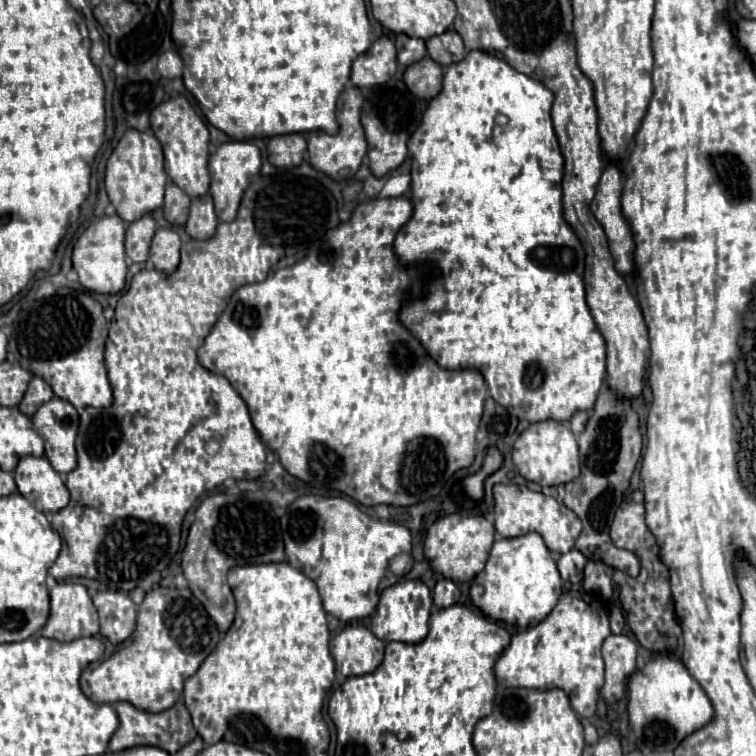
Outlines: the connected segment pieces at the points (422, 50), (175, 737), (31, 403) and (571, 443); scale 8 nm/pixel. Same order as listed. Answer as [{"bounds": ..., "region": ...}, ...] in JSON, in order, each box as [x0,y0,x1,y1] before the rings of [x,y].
[{"bounds":[397,35,426,65],"region":[[[397,35],[397,59],[401,65],[411,65],[426,56],[426,44],[423,39]]]},{"bounds":[109,701,197,753],"region":[[[177,701],[171,709],[165,709],[161,713],[149,713],[149,711],[141,711],[137,707],[133,707],[131,703],[115,703],[113,705],[117,715],[119,715],[119,729],[115,731],[115,735],[109,741],[109,751],[123,751],[135,745],[155,745],[167,753],[177,753],[183,745],[187,745],[193,737],[197,737],[195,727],[191,725],[191,717],[187,707],[183,705],[183,701]]]},{"bounds":[19,377,53,417],"region":[[[33,377],[23,401],[19,403],[19,411],[25,413],[27,417],[31,417],[43,403],[47,403],[51,399],[53,399],[51,387],[41,377]]]},{"bounds":[513,419,579,487],"region":[[[547,419],[531,423],[515,441],[513,463],[527,481],[535,481],[543,487],[569,483],[579,475],[579,451],[575,435],[571,433],[569,425],[561,421]]]}]

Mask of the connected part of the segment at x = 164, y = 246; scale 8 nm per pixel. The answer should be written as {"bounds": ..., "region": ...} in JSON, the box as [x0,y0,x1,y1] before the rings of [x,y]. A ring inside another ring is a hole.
{"bounds":[151,227,181,273],"region":[[[159,227],[151,243],[151,261],[155,269],[163,273],[173,273],[179,265],[179,247],[181,247],[179,235],[169,227]]]}

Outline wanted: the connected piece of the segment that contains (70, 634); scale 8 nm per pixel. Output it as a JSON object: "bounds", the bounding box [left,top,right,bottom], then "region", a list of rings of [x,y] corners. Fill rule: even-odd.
{"bounds":[41,583,99,641],"region":[[[57,583],[51,589],[51,615],[41,633],[57,641],[73,641],[99,633],[97,609],[83,585]]]}

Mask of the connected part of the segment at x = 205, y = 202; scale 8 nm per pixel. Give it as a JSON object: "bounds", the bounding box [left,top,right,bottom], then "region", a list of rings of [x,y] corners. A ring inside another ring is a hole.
{"bounds":[185,195,217,239],"region":[[[203,195],[203,197],[193,199],[189,219],[185,225],[187,235],[193,239],[207,239],[207,237],[213,237],[215,227],[217,227],[217,215],[213,209],[211,195]]]}

